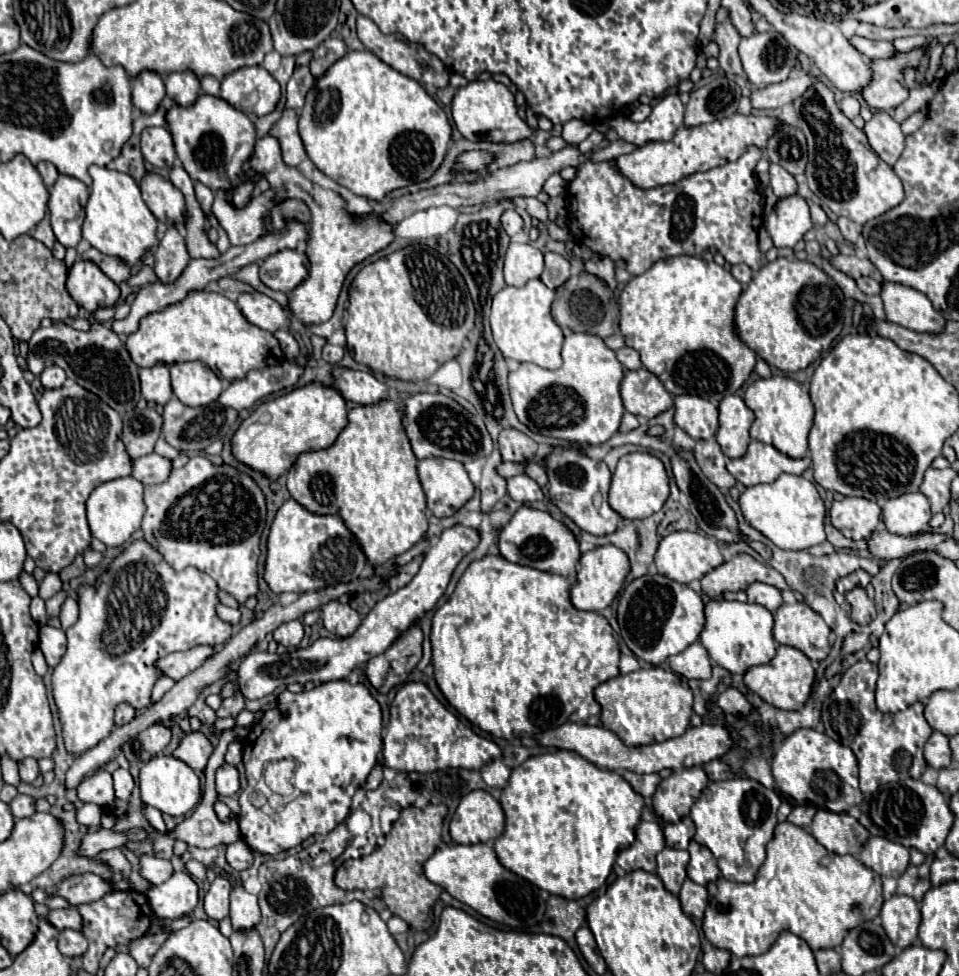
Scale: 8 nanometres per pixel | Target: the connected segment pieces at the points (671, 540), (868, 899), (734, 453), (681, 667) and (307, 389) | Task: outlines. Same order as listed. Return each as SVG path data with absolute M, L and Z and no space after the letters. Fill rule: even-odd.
M672 532L662 538L654 562L660 574L690 584L720 566L724 558L716 540L696 532Z
M790 822L776 826L774 838L766 846L766 860L758 872L756 882L736 884L726 878L718 878L708 884L708 894L710 898L702 924L704 936L712 946L728 950L738 958L760 956L768 952L782 930L790 930L792 934L800 936L812 950L838 948L852 928L876 918L884 904L882 880L874 870L866 868L854 856L830 854L822 844L816 842L812 834Z
M738 394L726 396L720 406L720 428L716 440L728 458L746 456L750 444L750 426L754 422L754 412L744 404Z
M694 642L684 652L670 656L670 668L688 680L708 680L712 672L710 656L700 642Z
M310 382L302 388L294 388L292 392L258 404L256 410L234 432L230 440L232 454L250 470L276 480L292 468L294 460L302 452L318 452L322 448L330 448L340 436L342 428L346 428L346 416L346 400L334 386Z

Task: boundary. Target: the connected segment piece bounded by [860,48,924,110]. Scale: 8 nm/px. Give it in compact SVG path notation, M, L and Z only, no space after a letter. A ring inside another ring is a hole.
M922 48L910 52L894 52L890 58L870 60L870 84L860 90L860 96L872 110L892 110L908 98L908 88L902 84L904 68L918 68L924 56Z

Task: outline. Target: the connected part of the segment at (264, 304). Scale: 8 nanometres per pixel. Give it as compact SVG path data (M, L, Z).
M260 292L240 294L238 308L242 310L244 318L254 326L276 332L276 330L290 330L290 314L272 298Z

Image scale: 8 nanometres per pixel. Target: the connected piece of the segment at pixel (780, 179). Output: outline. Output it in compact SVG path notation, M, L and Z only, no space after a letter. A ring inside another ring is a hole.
M770 164L770 188L778 198L784 198L796 192L796 180L782 166Z

